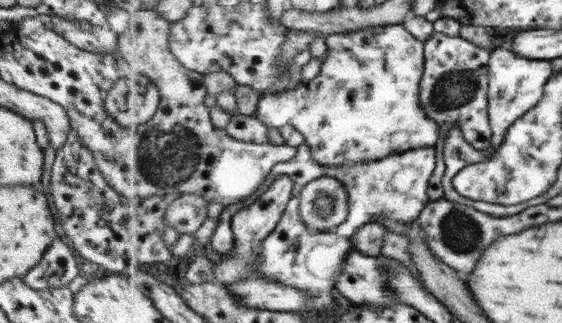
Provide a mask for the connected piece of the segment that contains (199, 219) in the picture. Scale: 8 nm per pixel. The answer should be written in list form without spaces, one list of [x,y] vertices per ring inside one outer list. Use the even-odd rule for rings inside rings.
[[[198,194],[175,195],[164,219],[181,235],[195,235],[208,219],[208,205]]]

